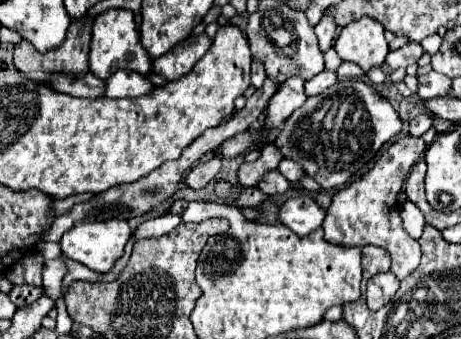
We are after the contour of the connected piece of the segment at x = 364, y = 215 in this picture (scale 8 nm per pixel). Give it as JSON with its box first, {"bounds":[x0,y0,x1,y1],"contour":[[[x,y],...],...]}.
{"bounds":[323,137,425,279],"contour":[[[403,137],[389,145],[389,149],[381,155],[381,159],[367,171],[363,177],[353,181],[351,185],[345,185],[341,191],[337,191],[331,199],[331,205],[327,209],[323,231],[325,239],[335,245],[379,245],[385,247],[391,253],[393,265],[391,271],[397,279],[405,279],[411,275],[421,261],[421,247],[419,243],[403,229],[403,221],[397,211],[397,193],[401,191],[411,167],[423,157],[425,141],[421,137]]]}

